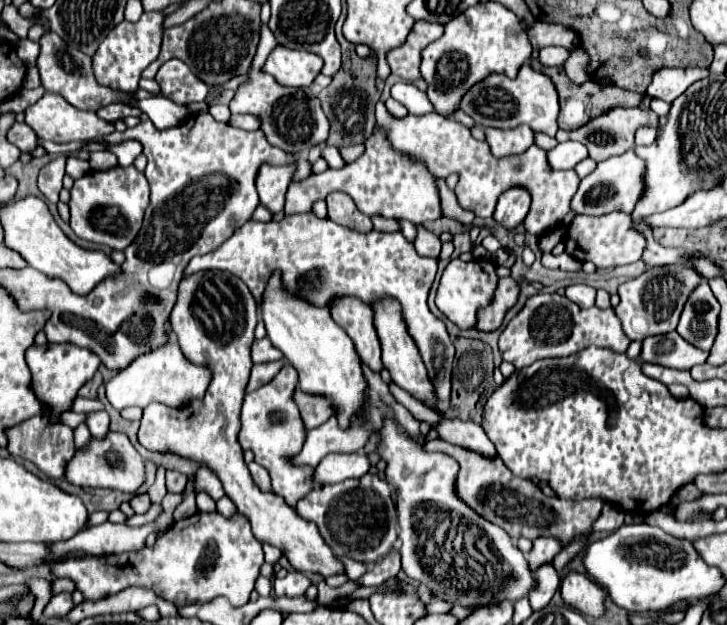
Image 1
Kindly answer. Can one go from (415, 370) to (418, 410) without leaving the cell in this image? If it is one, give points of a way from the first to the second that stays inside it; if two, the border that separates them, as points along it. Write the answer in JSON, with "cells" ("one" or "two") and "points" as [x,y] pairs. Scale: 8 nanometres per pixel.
{"cells":"two","points":[[393,381],[403,391],[413,395],[419,403],[423,403],[427,409],[435,411],[437,415],[444,416]]}

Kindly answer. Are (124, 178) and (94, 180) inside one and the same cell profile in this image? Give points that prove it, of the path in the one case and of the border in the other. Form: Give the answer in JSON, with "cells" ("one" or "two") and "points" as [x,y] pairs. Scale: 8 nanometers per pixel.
{"cells":"one","points":[[109,189]]}

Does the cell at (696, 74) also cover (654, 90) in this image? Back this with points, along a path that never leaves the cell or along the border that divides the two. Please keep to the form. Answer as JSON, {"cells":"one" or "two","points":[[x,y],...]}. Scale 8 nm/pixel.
{"cells":"one","points":[[680,80]]}

